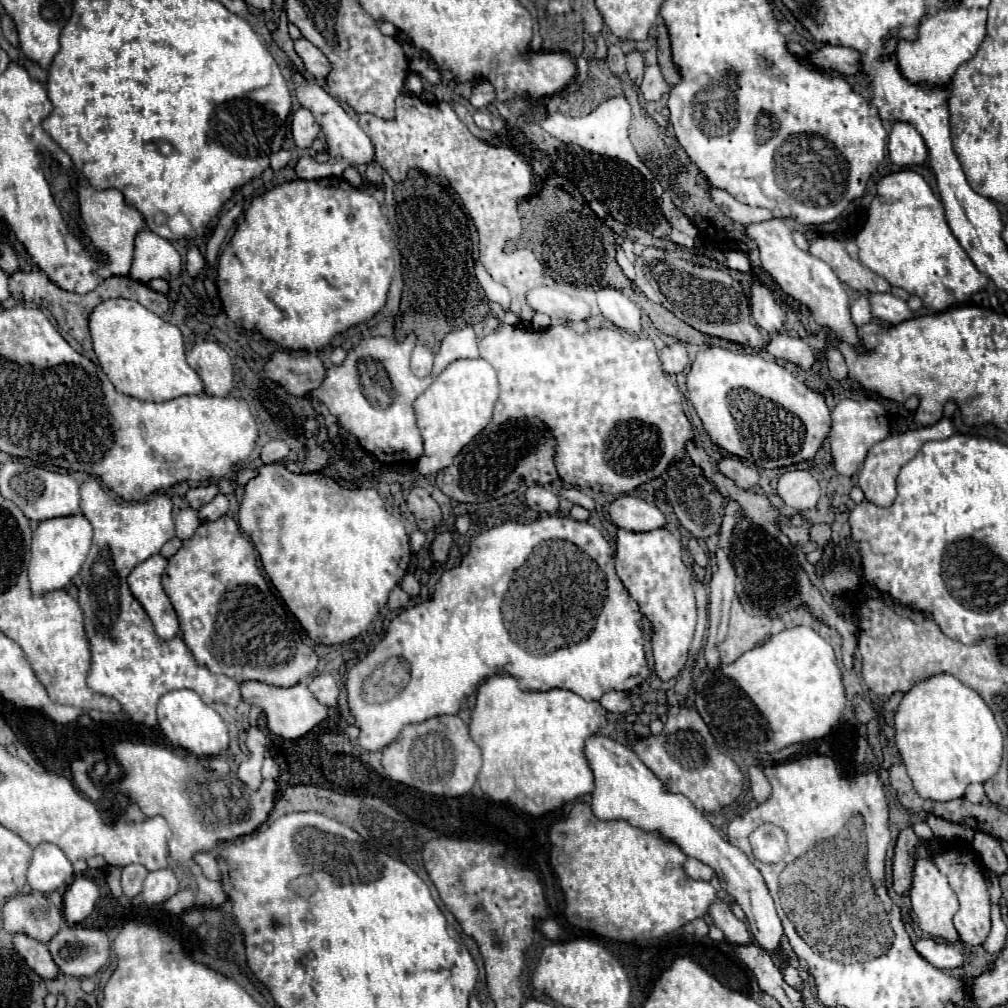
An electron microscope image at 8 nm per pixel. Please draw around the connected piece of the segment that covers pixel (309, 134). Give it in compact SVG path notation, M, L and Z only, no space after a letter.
M299 108L293 112L291 132L299 148L309 148L311 142L319 136L319 124L315 122L313 114L307 108Z

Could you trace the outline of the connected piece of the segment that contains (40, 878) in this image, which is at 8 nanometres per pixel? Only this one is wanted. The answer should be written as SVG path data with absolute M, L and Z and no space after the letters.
M43 842L33 850L33 858L27 868L27 884L31 890L49 894L61 884L67 884L71 878L73 866L55 844Z

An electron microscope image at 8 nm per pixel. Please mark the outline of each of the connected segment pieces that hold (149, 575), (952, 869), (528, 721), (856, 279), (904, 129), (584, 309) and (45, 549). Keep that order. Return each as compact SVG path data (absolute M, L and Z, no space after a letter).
M157 554L137 564L127 578L133 596L141 602L141 606L149 614L155 626L155 634L161 640L169 640L179 634L177 612L161 586L161 576L165 566L167 566L167 558Z
M945 852L937 854L933 860L935 860L937 868L947 876L953 892L959 898L959 910L955 914L955 928L959 932L959 938L965 944L981 946L991 930L991 896L989 896L989 888L987 888L987 874L985 874L983 864L977 858L971 858L969 854L965 856L965 852L961 852L961 854L963 856L959 856L951 864L949 864L949 854L945 854Z
M491 676L477 690L477 704L475 704L475 710L471 714L471 724L469 724L471 738L475 740L475 744L483 752L483 766L481 766L481 772L479 772L479 786L495 802L509 802L509 804L517 806L519 810L523 810L531 816L541 816L541 814L545 814L553 808L563 806L565 802L571 802L571 800L575 800L579 796L585 796L585 794L591 794L593 788L595 788L595 778L593 778L593 770L591 770L591 766L585 758L583 748L585 748L585 742L593 736L597 736L605 726L607 726L607 710L599 702L587 702L581 696L577 696L575 692L561 690L561 688L555 688L555 690L549 690L549 692L523 692L513 676Z
M817 238L811 242L809 252L823 262L827 262L833 272L839 276L841 282L845 282L849 288L859 292L891 292L891 284L881 278L879 274L871 272L869 268L861 266L859 260L853 260L843 244L835 238Z
M895 122L889 134L889 158L897 166L923 164L927 158L927 146L915 126L907 122Z
M551 286L531 290L527 294L527 302L533 310L549 314L551 318L559 318L563 322L585 322L591 318L587 302Z
M83 514L59 516L39 522L31 542L31 562L29 562L31 590L35 594L41 594L55 588L65 588L73 580L73 576L81 570L83 560L87 558L87 552L91 548L91 536L93 536L91 524Z

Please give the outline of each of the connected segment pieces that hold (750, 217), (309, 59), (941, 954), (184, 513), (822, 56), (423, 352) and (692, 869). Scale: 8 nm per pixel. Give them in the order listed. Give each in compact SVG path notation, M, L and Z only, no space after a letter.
M711 188L711 200L715 200L715 204L719 204L719 208L723 208L723 212L727 212L727 216L733 222L739 222L745 228L751 224L759 224L759 222L767 222L767 220L775 218L771 210L751 208L747 204L741 204L731 194L727 194L725 190L719 190L719 188Z
M299 38L295 40L295 52L301 56L307 72L317 78L317 80L323 80L327 76L327 72L331 70L329 66L329 60L323 56L323 52L319 52L319 48L315 48L309 40L305 38Z
M931 938L919 940L915 944L915 950L935 968L959 968L967 964L967 956L961 952L959 946L955 944L939 944Z
M183 508L177 518L175 518L175 534L177 538L185 540L185 538L191 538L193 532L199 528L199 516L193 508Z
M823 46L815 54L809 54L809 58L823 70L837 70L845 76L851 74L863 74L861 66L861 54L853 48L843 48L843 46Z
M417 344L413 354L411 354L411 368L415 372L415 376L425 378L431 374L431 366L433 366L433 354L429 352L427 346Z
M687 858L683 868L685 868L687 876L693 880L711 880L711 876L713 876L713 870L695 858Z

